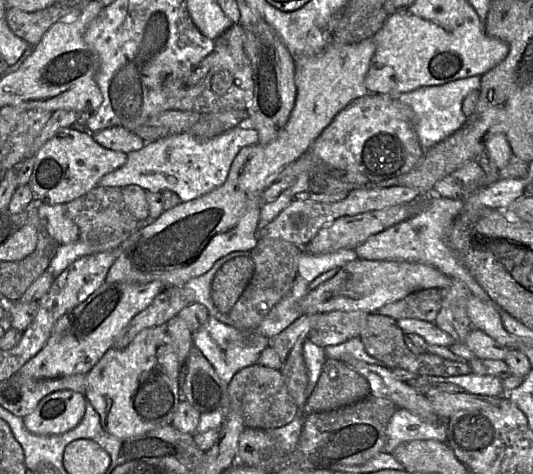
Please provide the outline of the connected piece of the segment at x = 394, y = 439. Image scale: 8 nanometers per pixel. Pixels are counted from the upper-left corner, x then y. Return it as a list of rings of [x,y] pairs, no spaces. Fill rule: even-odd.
[[[397,409],[386,428],[386,442],[383,453],[392,454],[403,442],[413,440],[446,441],[446,421],[432,423],[404,409]]]

